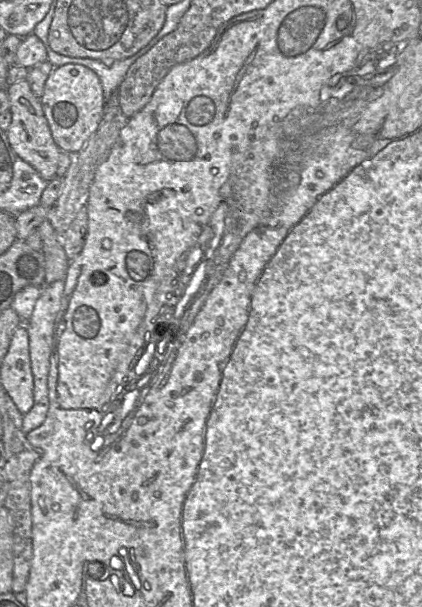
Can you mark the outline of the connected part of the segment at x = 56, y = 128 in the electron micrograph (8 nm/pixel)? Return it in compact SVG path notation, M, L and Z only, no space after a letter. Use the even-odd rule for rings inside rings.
M80 64L54 67L40 100L55 143L62 151L70 154L84 147L105 114L106 101L100 78L92 69Z

